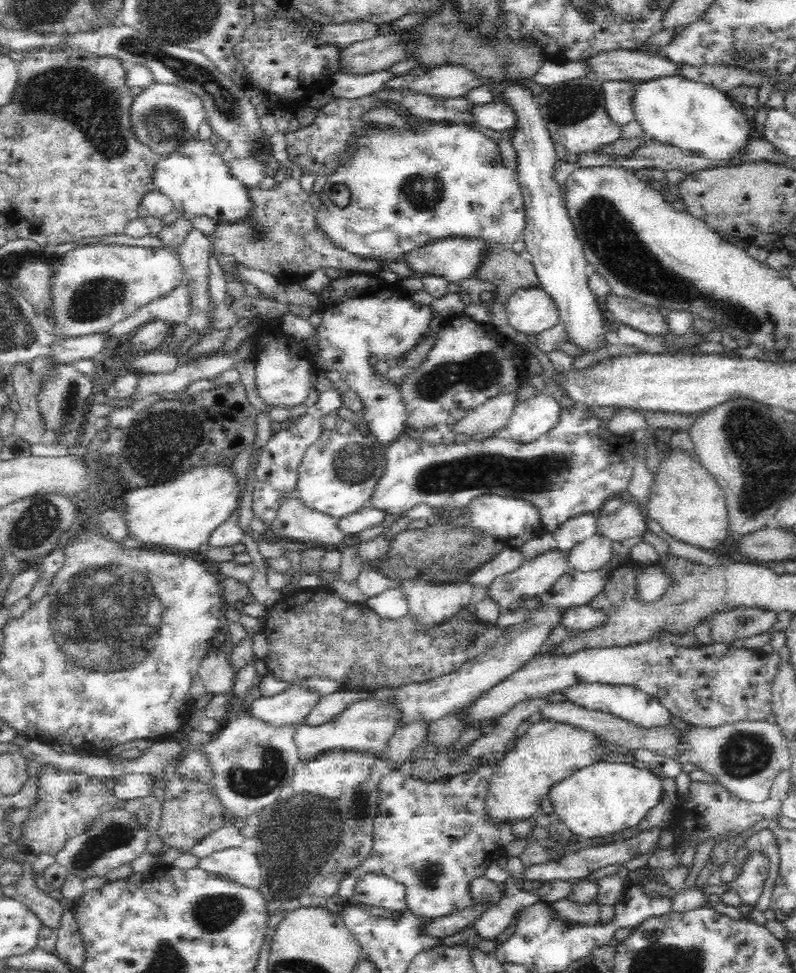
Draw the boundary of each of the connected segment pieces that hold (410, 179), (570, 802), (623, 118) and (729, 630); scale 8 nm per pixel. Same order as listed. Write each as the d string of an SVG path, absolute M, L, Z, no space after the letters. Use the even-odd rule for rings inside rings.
M389 103L386 106L392 106L398 114L404 116L406 124L402 128L396 128L396 126L381 126L379 123L371 122L354 134L354 138L343 150L342 156L337 162L337 167L326 176L327 179L323 187L324 193L320 196L320 208L314 213L317 231L324 238L328 238L336 248L346 250L348 254L360 256L362 260L377 260L381 266L385 266L388 262L398 263L404 261L406 256L414 252L414 250L420 250L420 248L424 248L428 244L434 244L438 240L448 239L449 237L482 239L491 243L508 245L509 247L517 242L522 237L525 227L523 192L521 191L516 172L502 164L497 143L487 138L482 132L478 132L478 130L465 124L446 119L433 121L432 119L426 119L426 117L419 117L398 104ZM334 184L344 184L350 190L349 203L345 207L340 208L336 206L334 201L330 199L330 196L327 195Z
M599 760L559 784L552 786L549 797L554 814L578 838L606 838L636 827L663 795L662 776L642 765L609 763Z
M602 81L601 86L610 118L622 126L634 120L635 86L628 81Z
M739 606L710 615L710 634L715 643L730 645L736 639L768 632L776 623L777 616L776 611Z

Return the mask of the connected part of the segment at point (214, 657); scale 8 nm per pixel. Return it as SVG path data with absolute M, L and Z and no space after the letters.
M210 649L200 663L198 676L203 682L203 687L208 694L216 696L220 693L228 693L234 686L234 670L229 663L226 650Z

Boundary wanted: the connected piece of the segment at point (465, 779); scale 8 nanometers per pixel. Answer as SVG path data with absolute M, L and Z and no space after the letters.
M495 764L484 766L476 773L468 775L458 774L438 782L426 782L413 776L408 769L398 768L384 771L383 778L379 783L380 799L377 807L377 818L374 821L373 836L374 845L370 856L354 868L350 874L340 883L338 894L344 906L362 907L356 897L354 888L358 880L362 880L366 874L381 874L387 876L405 886L405 900L408 909L417 916L426 920L448 916L452 912L462 911L474 904L470 898L468 887L473 878L482 877L486 868L496 863L505 856L505 848L519 838L513 834L513 826L498 824L499 826L488 826L483 822L483 813L486 812L484 796L488 780L494 772Z

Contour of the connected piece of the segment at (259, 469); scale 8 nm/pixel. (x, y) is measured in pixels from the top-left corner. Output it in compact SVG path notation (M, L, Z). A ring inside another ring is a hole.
M342 382L331 383L318 397L318 402L308 406L306 413L298 417L296 422L290 423L288 430L275 433L259 454L259 462L255 468L255 481L253 482L252 509L254 516L262 522L270 524L276 516L280 500L284 495L290 495L297 490L298 472L301 458L306 449L314 444L322 432L321 418L325 414L334 414L342 406L342 390L347 390L347 385Z

